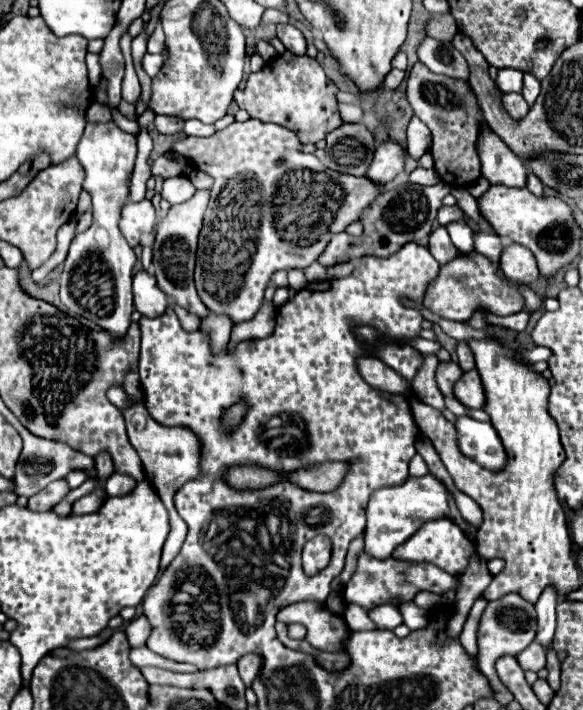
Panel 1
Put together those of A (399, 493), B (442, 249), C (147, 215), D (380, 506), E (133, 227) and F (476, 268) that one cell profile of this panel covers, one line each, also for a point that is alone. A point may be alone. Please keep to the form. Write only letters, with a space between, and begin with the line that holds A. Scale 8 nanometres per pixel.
A D
B
C E
F

